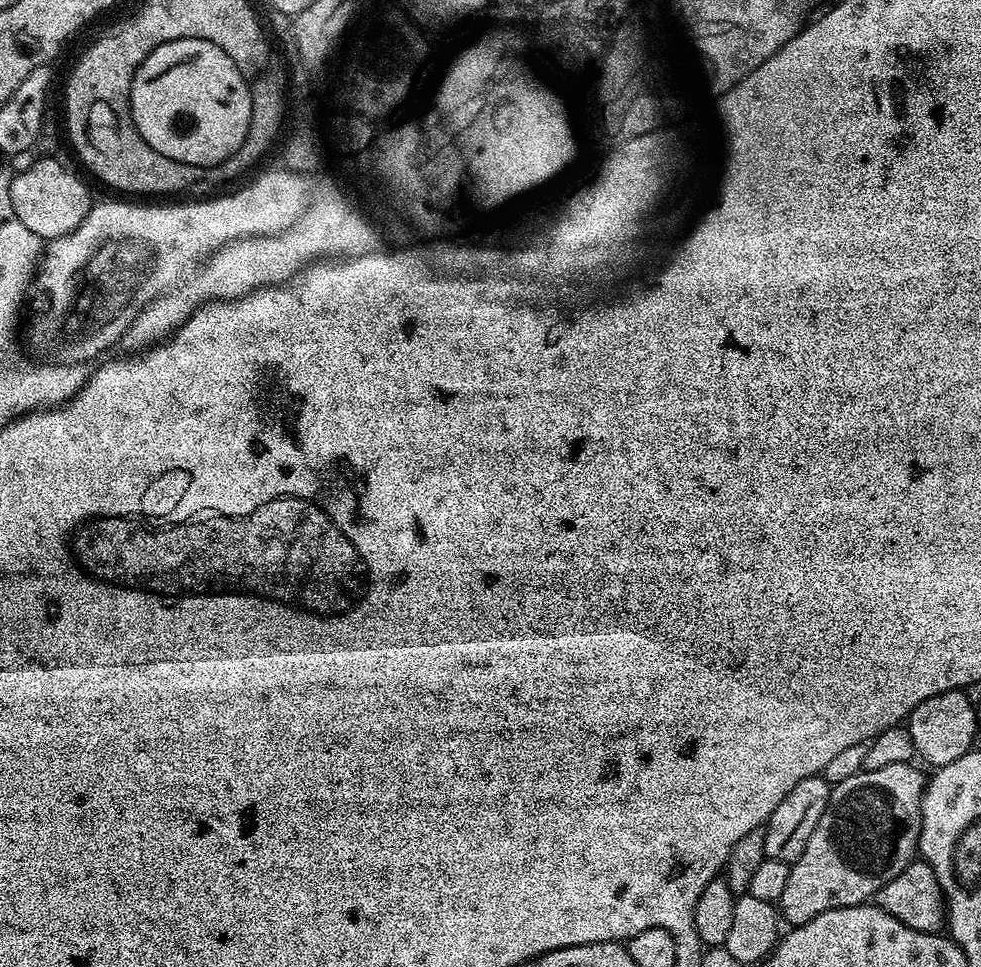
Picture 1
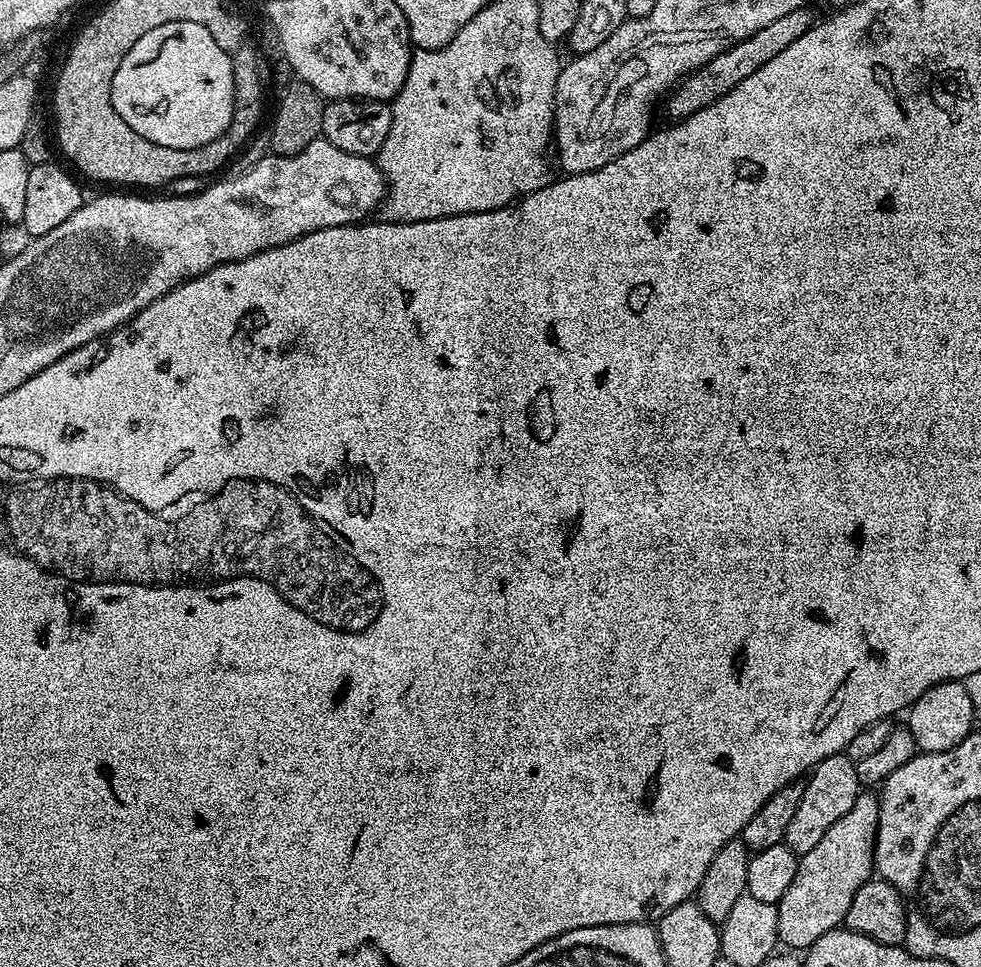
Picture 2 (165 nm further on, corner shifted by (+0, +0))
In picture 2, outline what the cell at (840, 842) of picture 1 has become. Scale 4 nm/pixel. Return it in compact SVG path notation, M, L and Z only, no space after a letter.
M861 794L854 806L822 834L818 846L797 859L794 882L790 882L790 890L786 890L778 905L777 934L779 943L788 947L785 949L806 950L818 942L822 934L844 924L854 894L874 876L879 813L879 799L875 795Z

